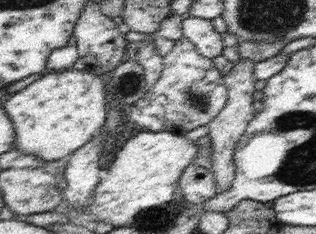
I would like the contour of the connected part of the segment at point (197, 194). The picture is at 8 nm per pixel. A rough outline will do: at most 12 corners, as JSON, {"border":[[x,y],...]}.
{"border":[[186,166],[179,186],[187,204],[216,192],[212,168]]}

